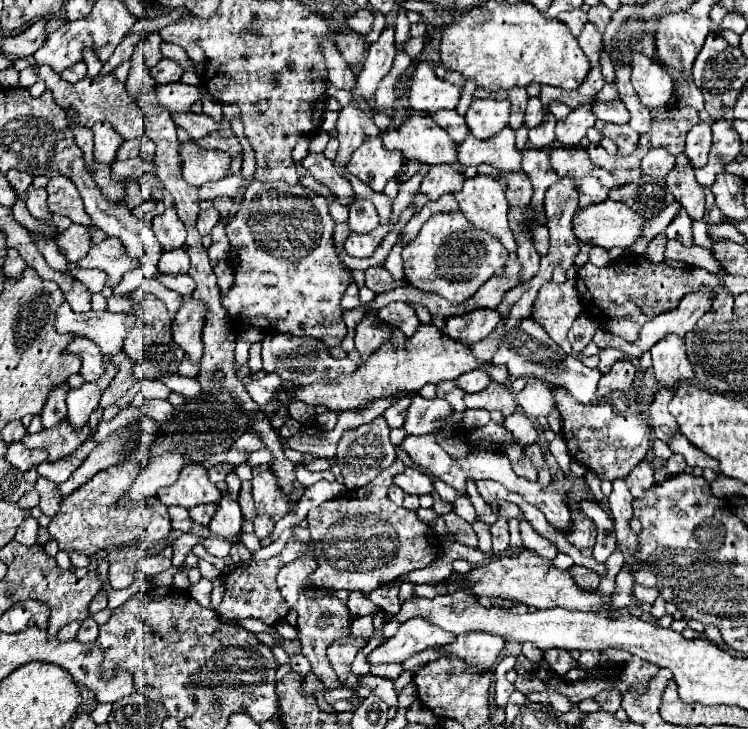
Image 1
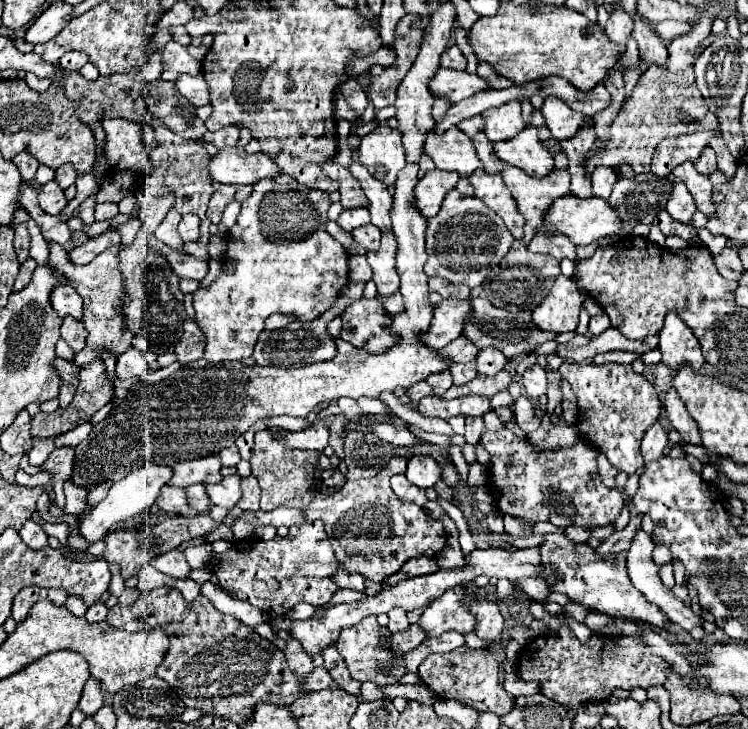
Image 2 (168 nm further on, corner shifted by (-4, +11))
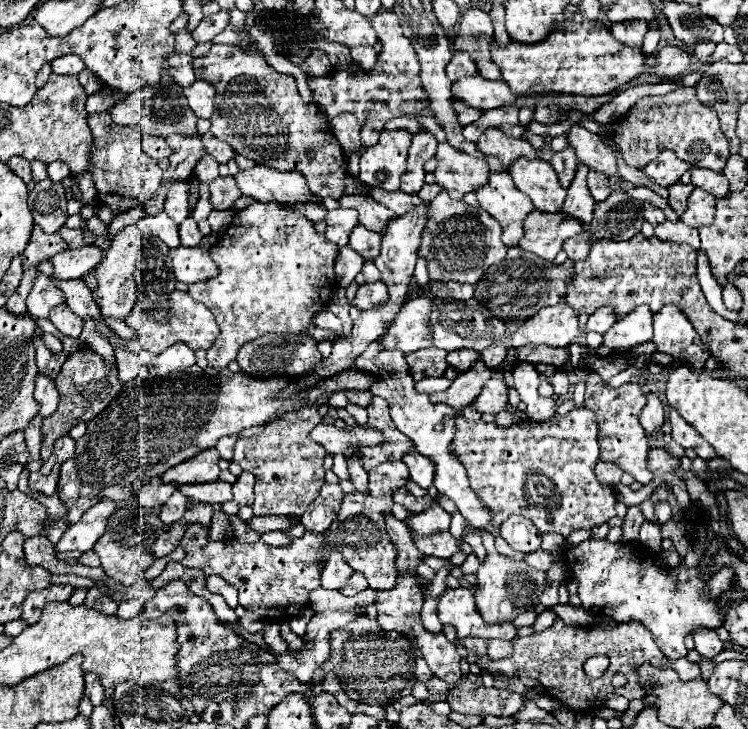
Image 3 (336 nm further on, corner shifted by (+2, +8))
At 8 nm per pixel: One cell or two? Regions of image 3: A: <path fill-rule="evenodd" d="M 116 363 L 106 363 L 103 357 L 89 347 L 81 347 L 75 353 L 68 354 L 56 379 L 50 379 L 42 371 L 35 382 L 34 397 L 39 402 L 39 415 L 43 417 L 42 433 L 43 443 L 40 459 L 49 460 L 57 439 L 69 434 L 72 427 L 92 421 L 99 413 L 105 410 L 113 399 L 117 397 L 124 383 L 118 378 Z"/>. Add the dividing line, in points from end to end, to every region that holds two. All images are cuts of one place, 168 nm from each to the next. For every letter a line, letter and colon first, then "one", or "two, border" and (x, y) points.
A: two, border (54, 379), (54, 385), (58, 393), (58, 402), (54, 411), (43, 417)

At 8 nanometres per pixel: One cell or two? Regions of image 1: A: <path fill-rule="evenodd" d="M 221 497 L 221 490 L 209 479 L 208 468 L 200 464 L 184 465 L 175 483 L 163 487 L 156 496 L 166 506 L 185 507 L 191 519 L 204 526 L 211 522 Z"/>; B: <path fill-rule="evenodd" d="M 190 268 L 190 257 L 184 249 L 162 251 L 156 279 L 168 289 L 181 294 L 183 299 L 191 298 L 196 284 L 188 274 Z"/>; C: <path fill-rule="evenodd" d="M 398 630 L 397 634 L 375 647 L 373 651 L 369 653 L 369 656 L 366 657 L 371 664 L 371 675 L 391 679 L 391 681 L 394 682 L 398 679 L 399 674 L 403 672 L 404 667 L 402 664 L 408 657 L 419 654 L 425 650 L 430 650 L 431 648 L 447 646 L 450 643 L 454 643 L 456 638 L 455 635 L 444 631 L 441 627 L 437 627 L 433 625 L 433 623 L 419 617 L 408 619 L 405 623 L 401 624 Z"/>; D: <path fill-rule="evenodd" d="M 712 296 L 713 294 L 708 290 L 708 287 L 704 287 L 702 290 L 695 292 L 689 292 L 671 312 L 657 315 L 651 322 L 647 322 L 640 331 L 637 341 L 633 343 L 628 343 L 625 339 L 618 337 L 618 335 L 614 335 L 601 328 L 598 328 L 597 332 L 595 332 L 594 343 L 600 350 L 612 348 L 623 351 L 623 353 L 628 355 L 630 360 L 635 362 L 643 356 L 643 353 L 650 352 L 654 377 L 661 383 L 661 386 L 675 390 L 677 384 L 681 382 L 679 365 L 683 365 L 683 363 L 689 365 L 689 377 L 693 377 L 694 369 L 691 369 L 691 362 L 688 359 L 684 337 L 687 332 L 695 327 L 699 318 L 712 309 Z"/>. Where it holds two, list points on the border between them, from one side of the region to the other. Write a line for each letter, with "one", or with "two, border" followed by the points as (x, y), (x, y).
A: two, border (215, 503), (196, 504), (188, 510)
B: two, border (159, 272), (173, 273), (187, 274)
C: two, border (371, 664), (386, 663), (401, 664)
D: two, border (683, 338), (674, 333), (667, 334), (650, 351)

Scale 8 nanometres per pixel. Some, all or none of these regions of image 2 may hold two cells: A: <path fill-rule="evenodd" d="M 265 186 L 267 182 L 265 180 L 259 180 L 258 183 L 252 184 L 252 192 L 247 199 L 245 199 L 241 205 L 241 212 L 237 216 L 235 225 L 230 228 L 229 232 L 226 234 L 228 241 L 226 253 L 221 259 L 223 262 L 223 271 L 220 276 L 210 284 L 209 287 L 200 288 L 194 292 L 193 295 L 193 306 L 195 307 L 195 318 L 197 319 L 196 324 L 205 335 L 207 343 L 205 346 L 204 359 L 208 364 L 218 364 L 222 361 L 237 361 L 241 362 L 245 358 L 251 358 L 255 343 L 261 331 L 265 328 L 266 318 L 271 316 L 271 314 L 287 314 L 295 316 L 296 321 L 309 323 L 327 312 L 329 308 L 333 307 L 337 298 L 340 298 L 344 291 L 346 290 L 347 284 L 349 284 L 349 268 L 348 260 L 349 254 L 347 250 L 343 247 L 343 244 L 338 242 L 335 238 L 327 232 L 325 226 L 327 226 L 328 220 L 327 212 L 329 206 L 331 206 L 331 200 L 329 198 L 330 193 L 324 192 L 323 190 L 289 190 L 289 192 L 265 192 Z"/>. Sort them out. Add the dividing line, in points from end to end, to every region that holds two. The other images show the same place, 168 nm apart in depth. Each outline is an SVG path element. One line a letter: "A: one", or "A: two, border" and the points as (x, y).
A: one

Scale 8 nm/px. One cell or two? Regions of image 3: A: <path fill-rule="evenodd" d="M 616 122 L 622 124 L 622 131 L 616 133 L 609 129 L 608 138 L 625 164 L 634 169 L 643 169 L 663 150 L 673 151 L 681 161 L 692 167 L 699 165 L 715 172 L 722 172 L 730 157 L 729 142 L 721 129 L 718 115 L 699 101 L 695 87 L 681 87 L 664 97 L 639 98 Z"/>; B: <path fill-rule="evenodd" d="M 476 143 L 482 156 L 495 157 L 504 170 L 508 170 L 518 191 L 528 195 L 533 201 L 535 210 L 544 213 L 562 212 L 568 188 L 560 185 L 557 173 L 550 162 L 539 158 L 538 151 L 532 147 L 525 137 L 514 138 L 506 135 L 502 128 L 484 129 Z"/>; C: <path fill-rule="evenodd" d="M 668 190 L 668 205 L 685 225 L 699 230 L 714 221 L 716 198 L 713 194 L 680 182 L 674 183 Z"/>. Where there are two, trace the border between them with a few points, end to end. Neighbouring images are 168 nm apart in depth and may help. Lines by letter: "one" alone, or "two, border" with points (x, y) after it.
A: one
B: two, border (538, 158), (519, 157), (510, 165), (508, 170)
C: two, border (694, 188), (687, 202), (680, 216)

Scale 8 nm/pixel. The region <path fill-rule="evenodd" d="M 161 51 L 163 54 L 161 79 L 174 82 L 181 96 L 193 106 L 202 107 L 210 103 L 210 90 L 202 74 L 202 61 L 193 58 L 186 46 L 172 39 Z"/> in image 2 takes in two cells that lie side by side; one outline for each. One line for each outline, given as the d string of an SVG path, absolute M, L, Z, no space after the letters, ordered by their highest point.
M171 39L161 51L163 54L161 79L164 81L174 82L181 75L202 73L202 61L193 58L186 46Z
M202 73L181 75L179 79L174 80L174 83L181 96L193 106L202 107L210 103L209 85L204 80Z

